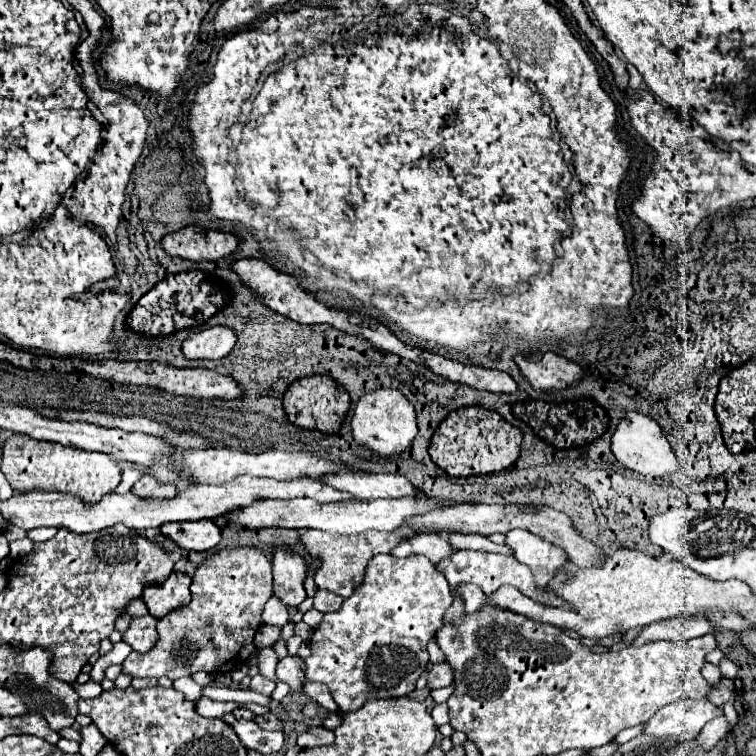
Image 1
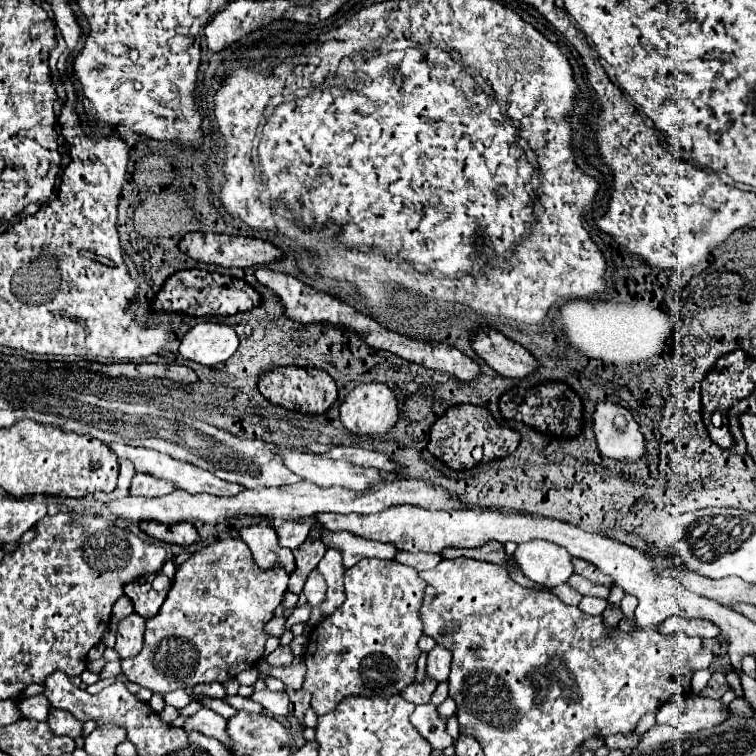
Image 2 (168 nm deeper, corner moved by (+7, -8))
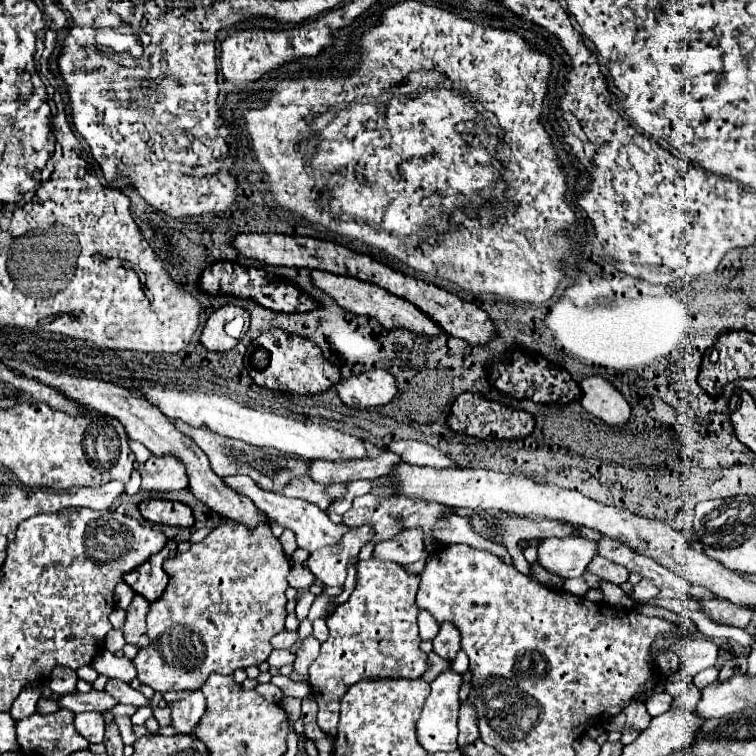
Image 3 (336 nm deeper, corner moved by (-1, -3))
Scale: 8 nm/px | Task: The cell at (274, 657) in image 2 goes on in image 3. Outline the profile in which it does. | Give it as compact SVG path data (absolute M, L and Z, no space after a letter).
M284 630L284 632L276 634L276 636L270 640L270 644L272 644L272 648L292 648L292 646L296 644L296 640L298 640L298 632L288 632L288 630Z

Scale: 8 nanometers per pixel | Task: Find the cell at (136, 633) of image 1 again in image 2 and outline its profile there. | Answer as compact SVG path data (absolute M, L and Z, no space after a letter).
M132 613L118 625L118 635L116 635L116 651L120 659L128 659L138 655L142 651L144 643L144 619L138 613Z

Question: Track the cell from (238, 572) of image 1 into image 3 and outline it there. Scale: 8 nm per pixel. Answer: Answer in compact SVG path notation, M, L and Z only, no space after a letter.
M224 522L222 526L214 528L202 542L190 544L190 548L186 552L178 552L174 558L166 558L164 570L168 572L170 582L168 582L164 594L158 600L150 602L150 610L148 610L148 638L150 638L150 644L146 648L142 648L138 652L138 656L134 658L134 666L138 670L138 680L142 684L148 684L156 692L168 692L168 690L174 690L174 692L176 690L200 690L202 684L206 682L206 678L212 672L232 674L238 668L260 666L264 660L268 660L268 656L272 652L270 638L274 634L278 634L278 632L284 630L284 618L286 618L286 596L284 596L284 590L288 588L286 576L290 572L290 566L288 566L286 556L282 552L282 544L272 534L270 526L256 526L254 530L250 530L250 528L246 528L244 524L238 524L238 522Z

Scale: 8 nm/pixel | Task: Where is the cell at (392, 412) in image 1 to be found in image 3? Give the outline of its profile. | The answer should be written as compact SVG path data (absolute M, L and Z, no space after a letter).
M370 370L350 376L348 380L340 380L334 388L348 406L384 406L396 394L396 380L386 370Z

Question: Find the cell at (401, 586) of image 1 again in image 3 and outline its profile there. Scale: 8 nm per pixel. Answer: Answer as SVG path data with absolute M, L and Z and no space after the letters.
M360 560L358 562L358 582L356 590L344 602L334 610L332 616L328 616L328 628L330 636L320 646L318 658L308 668L308 682L312 684L312 696L318 702L318 726L328 736L336 736L338 732L338 710L340 700L348 692L352 684L358 680L376 680L376 678L420 678L428 670L426 654L420 650L420 636L418 636L418 606L416 606L416 592L418 592L420 578L408 574L400 564L396 562L384 562L384 560Z

